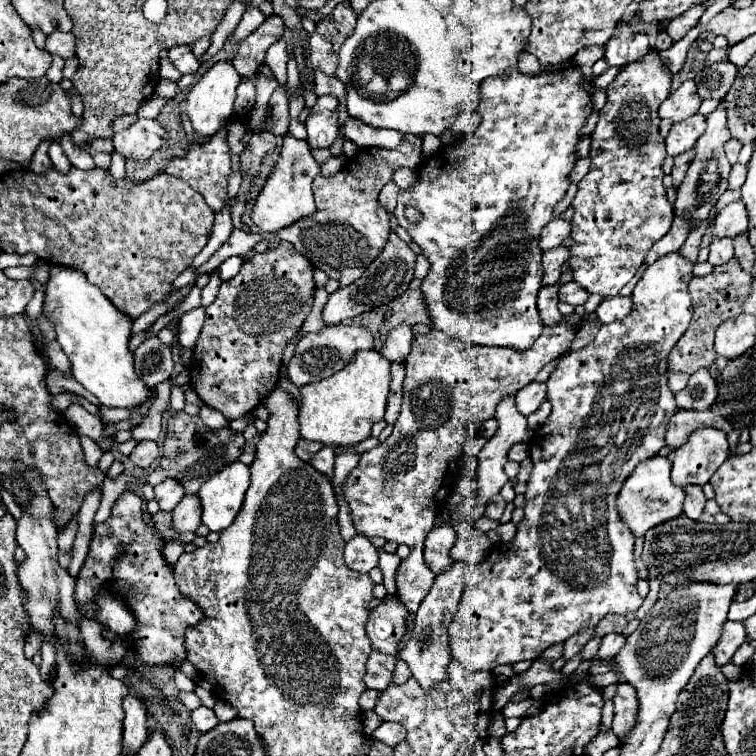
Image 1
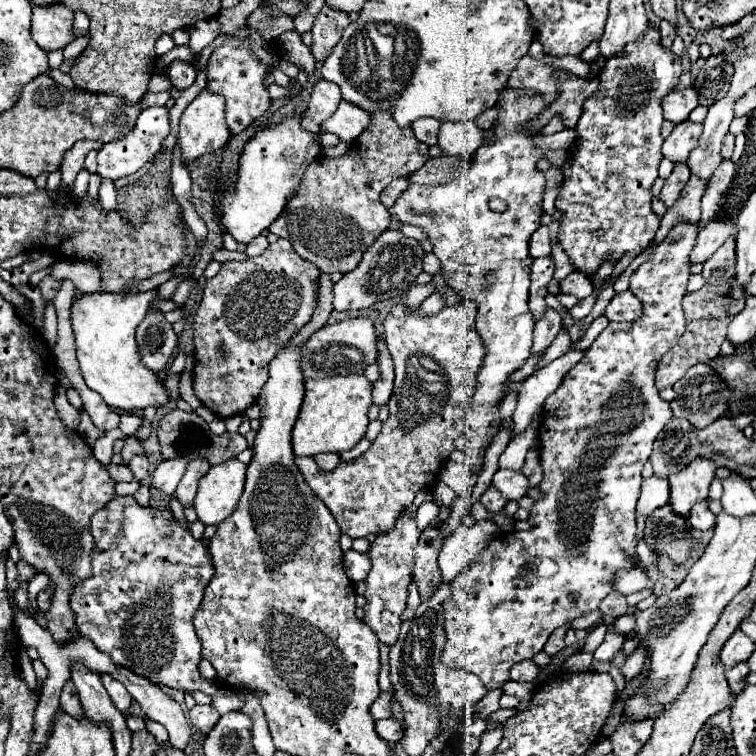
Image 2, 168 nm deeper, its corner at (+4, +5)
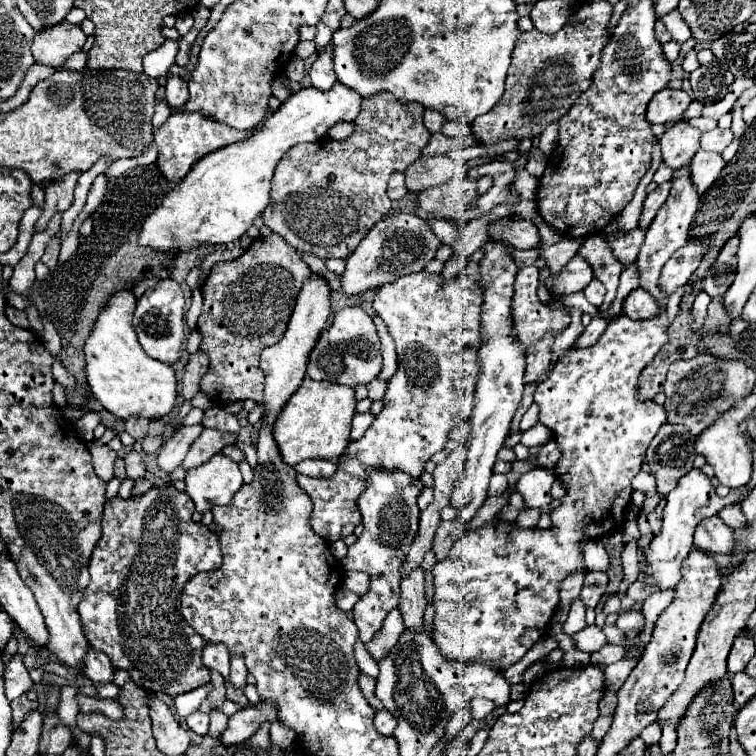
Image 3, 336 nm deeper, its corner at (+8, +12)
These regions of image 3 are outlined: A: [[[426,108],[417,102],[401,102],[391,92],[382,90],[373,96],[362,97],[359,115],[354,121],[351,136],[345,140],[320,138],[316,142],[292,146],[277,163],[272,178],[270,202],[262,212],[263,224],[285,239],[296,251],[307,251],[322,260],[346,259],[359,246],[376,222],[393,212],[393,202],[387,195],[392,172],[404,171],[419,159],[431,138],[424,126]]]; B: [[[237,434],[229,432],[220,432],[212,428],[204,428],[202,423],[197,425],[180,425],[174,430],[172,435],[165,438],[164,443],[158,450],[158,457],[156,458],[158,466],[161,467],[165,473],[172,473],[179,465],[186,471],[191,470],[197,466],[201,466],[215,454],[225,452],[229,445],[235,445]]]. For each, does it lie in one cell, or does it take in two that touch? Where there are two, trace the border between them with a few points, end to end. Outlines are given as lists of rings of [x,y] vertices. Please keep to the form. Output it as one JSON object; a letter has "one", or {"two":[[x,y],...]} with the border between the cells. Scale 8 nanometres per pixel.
{"A":"one","B":{"two":[[204,428],[190,445],[180,464]]}}

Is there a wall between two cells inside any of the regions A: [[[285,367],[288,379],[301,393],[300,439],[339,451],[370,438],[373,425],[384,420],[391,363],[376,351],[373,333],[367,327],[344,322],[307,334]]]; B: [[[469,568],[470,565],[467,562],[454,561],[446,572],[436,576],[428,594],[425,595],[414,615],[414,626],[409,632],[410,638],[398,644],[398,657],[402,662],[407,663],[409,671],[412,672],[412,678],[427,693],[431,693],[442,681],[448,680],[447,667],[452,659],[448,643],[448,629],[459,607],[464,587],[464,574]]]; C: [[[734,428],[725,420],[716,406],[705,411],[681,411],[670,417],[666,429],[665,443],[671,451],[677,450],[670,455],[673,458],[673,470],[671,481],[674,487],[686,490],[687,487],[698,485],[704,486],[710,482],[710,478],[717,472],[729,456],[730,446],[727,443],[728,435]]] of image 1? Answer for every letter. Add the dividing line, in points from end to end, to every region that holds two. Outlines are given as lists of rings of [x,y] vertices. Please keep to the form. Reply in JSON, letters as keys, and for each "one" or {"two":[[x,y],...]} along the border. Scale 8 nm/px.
{"A":{"two":[[374,348],[361,350],[340,370],[299,388]]},"B":"one","C":{"two":[[726,434],[715,427],[699,427],[677,450]]}}

